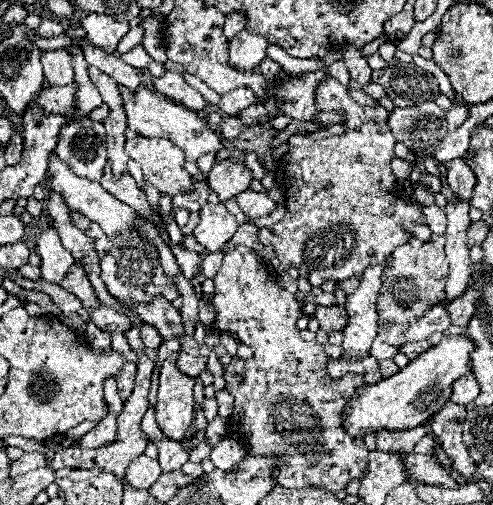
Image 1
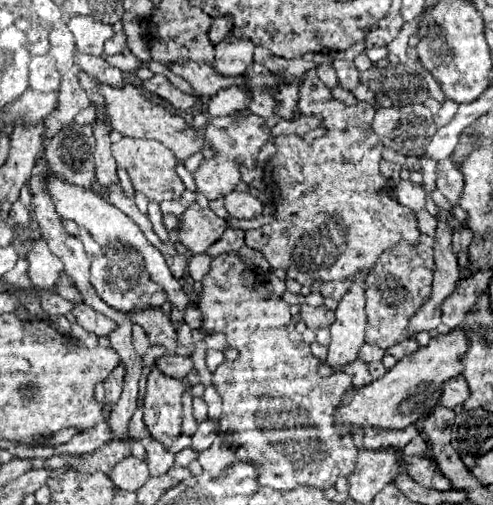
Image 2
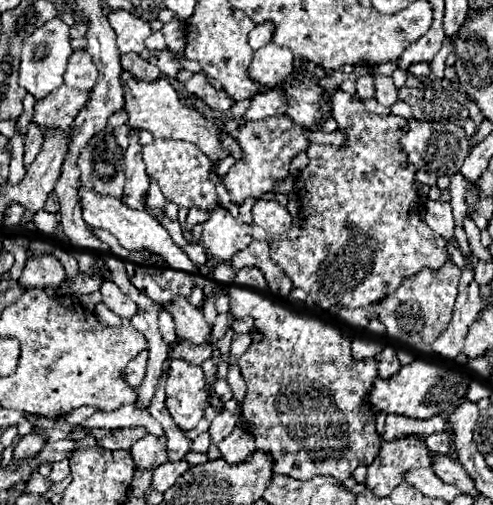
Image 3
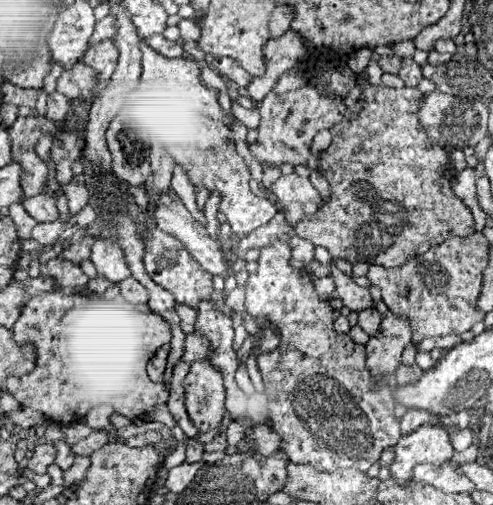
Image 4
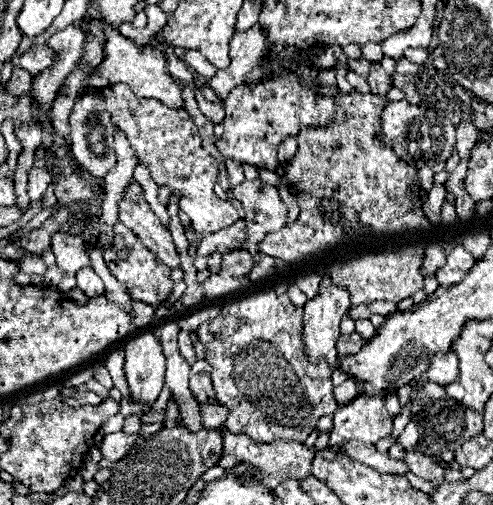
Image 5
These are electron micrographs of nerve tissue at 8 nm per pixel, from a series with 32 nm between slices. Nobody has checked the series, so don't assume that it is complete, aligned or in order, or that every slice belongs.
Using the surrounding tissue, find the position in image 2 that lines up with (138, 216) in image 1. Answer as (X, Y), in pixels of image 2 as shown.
(125, 219)

